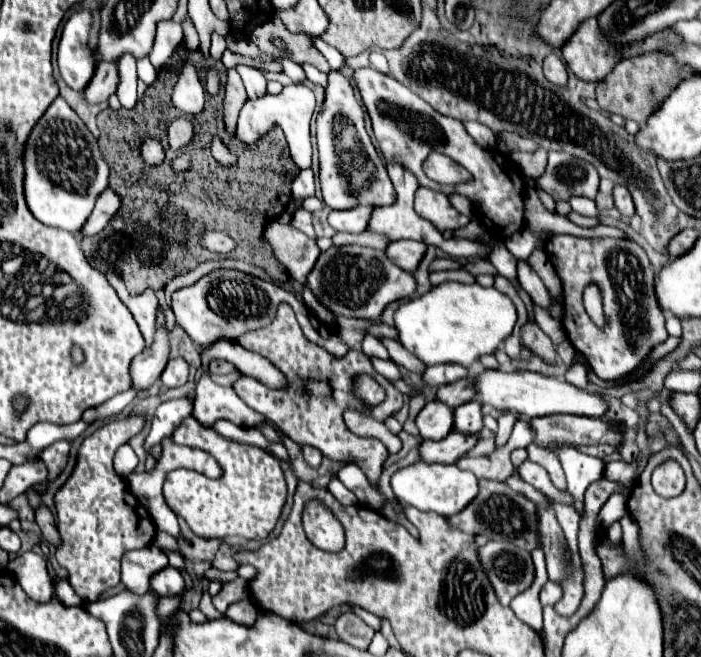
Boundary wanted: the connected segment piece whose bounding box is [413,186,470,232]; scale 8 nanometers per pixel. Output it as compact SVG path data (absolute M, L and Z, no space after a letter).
M418 188L415 193L415 212L421 218L433 222L441 232L445 230L457 230L466 226L470 219L459 214L447 200L445 194L435 192L431 188Z

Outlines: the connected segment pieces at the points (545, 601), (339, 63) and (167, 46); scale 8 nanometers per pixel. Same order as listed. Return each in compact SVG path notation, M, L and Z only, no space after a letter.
M553 580L545 582L545 588L541 588L541 604L543 606L553 606L561 598L561 588Z
M315 40L315 48L327 58L331 70L341 70L347 62L345 62L345 56L339 54L335 48L329 48L329 44L325 44L323 40Z
M169 20L169 22L161 22L157 24L157 36L155 36L155 44L149 52L151 64L155 68L161 68L173 54L173 50L177 48L177 44L181 42L181 24Z

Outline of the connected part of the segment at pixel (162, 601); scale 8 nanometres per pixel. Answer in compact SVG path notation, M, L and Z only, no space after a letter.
M172 596L168 598L160 598L157 604L157 615L160 620L171 616L178 609L182 600L182 596Z

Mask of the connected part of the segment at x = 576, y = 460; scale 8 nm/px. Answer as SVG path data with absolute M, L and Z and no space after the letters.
M565 448L565 452L557 452L561 466L567 476L567 490L573 498L573 508L579 516L583 516L583 494L591 482L603 478L605 462L587 454L581 454L577 448Z

